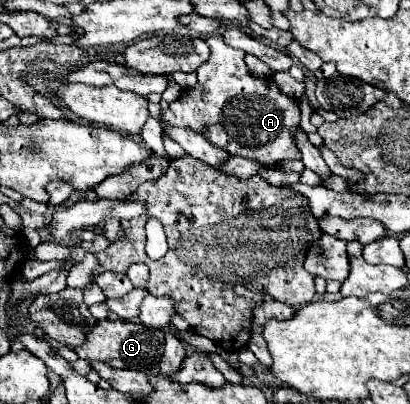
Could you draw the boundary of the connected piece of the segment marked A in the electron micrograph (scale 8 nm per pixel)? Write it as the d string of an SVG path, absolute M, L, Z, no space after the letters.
M213 33L207 39L207 45L211 57L197 69L197 85L193 89L183 89L181 95L169 103L167 111L163 111L165 123L207 137L215 145L227 149L233 157L257 159L267 165L285 159L301 159L301 151L293 137L301 121L299 101L283 95L273 79L251 75L245 65L245 51L225 45L221 33Z

